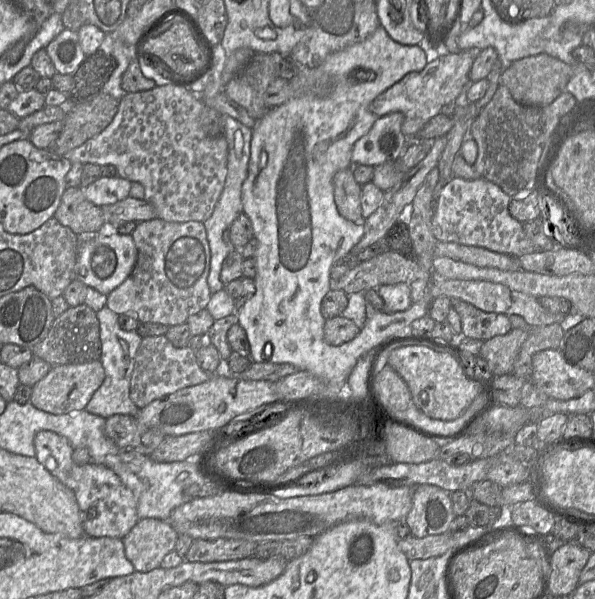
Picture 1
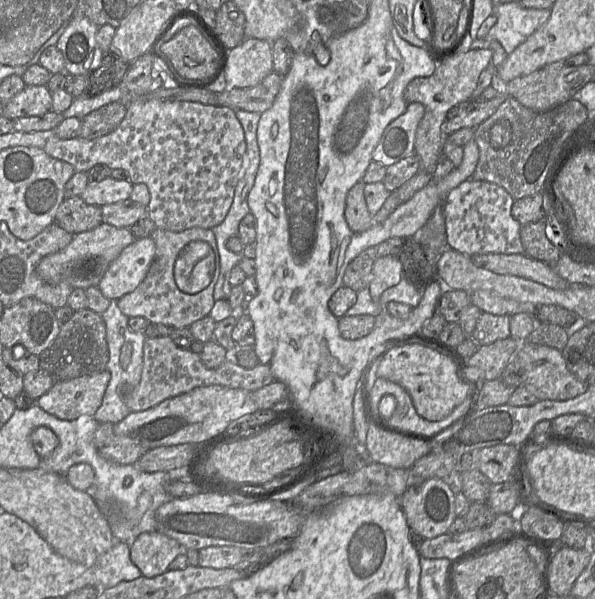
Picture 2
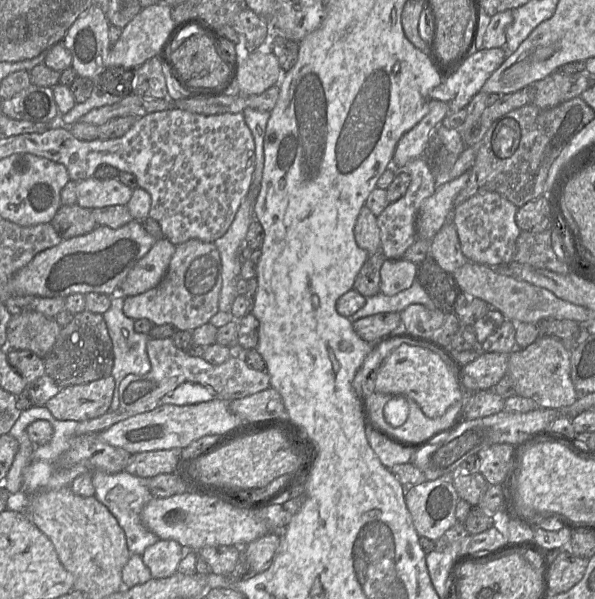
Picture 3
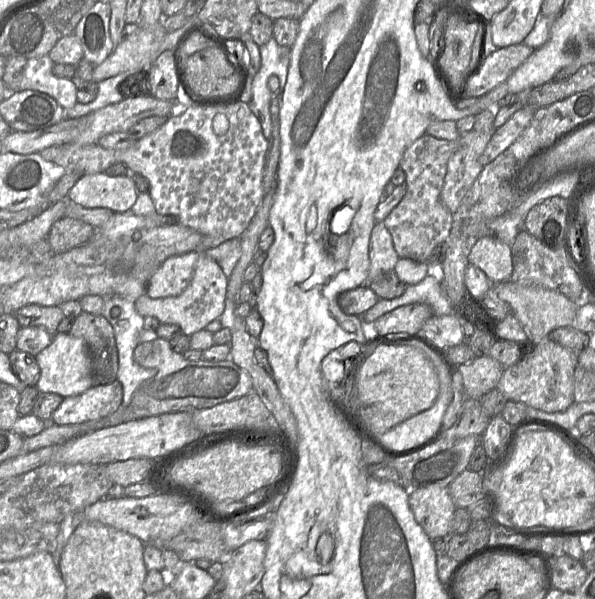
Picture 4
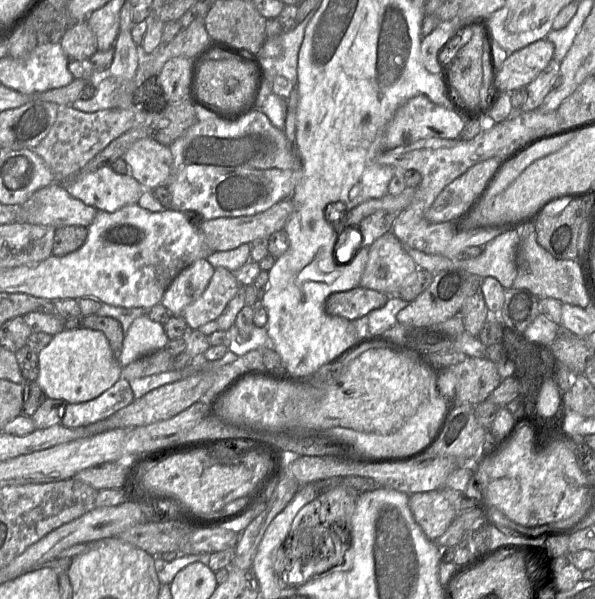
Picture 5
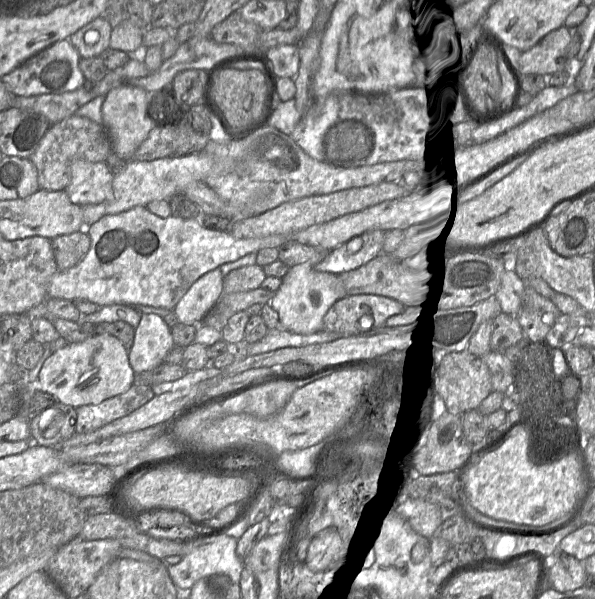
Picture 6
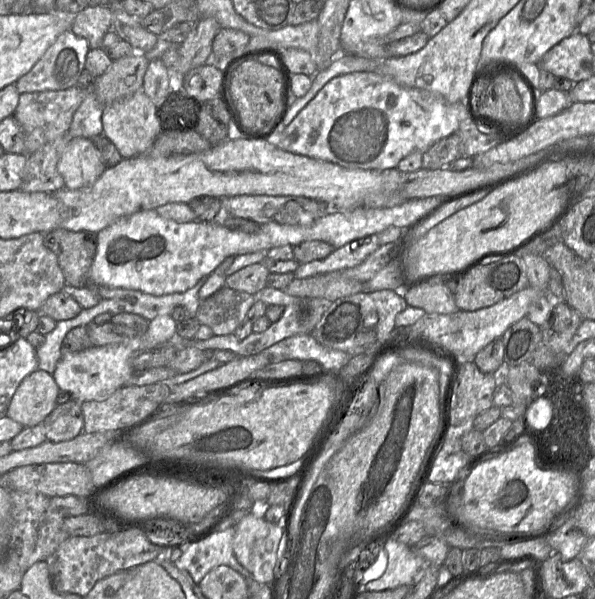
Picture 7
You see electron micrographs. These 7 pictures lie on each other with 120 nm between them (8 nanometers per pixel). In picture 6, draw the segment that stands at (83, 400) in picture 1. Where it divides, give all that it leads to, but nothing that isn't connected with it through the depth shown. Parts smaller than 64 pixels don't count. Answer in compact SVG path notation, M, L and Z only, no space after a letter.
M135 385L124 393L108 398L99 404L82 405L76 409L76 433L98 429L118 418L124 417L155 396L150 385Z

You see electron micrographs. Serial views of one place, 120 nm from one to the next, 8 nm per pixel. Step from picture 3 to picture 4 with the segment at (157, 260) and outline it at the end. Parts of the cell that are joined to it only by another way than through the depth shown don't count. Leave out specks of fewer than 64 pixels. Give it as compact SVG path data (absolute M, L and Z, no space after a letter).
M190 251L167 258L151 276L146 295L151 298L179 295L191 280L198 257L198 252Z

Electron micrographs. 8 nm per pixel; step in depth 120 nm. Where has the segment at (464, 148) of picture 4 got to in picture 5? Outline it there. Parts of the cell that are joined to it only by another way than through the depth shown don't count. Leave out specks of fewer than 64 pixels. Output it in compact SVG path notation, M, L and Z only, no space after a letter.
M492 157L473 165L449 183L426 212L426 219L433 223L454 221L481 191L498 158Z

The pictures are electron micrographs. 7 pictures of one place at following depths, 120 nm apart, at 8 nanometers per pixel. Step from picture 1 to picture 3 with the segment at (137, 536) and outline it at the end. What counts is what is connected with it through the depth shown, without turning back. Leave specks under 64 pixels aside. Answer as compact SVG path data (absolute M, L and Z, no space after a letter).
M159 539L145 549L142 560L153 578L166 578L178 571L181 559L190 551L195 550L184 548L174 540Z

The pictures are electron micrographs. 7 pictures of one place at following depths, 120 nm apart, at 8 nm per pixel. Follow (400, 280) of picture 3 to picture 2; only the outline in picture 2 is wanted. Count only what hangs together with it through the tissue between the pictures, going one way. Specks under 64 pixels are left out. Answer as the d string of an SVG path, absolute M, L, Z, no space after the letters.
M385 256L376 260L369 283L369 292L374 302L380 302L383 292L405 277L401 261L397 256Z

